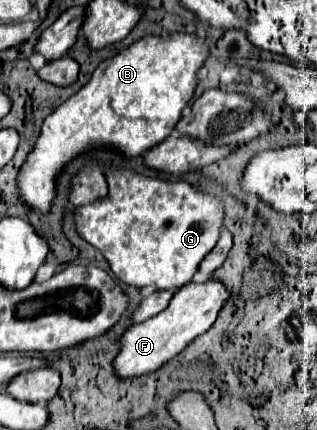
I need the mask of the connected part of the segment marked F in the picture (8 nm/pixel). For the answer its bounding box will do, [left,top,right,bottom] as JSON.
[114,278,230,378]

